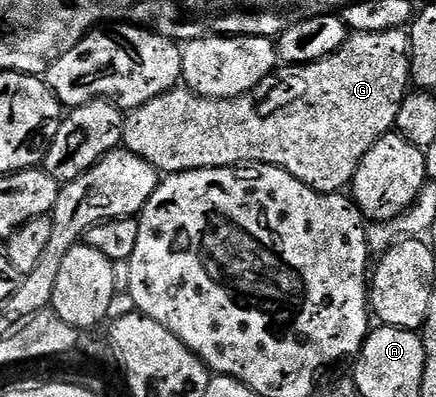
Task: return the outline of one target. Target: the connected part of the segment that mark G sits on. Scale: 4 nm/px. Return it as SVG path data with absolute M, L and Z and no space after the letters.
M406 30L357 31L348 34L341 49L312 63L288 66L284 70L287 72L270 84L272 87L260 103L255 103L256 96L251 93L235 99L214 99L199 95L186 85L176 85L126 112L122 146L152 161L219 161L222 155L235 155L252 147L255 151L276 151L284 155L286 162L296 163L291 165L304 176L347 181L354 176L357 165L371 146L395 127L401 101L409 93L407 83L412 82L410 53L411 37Z

